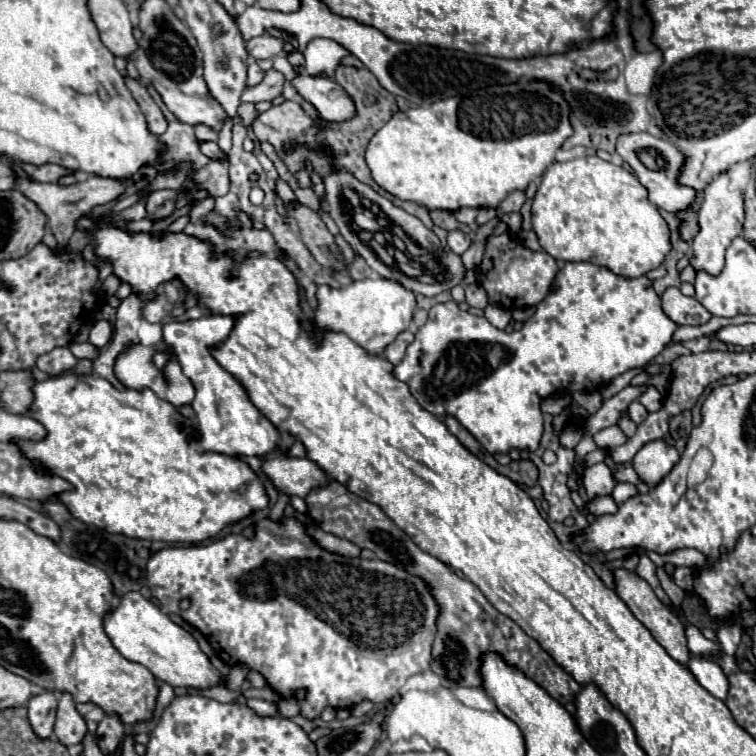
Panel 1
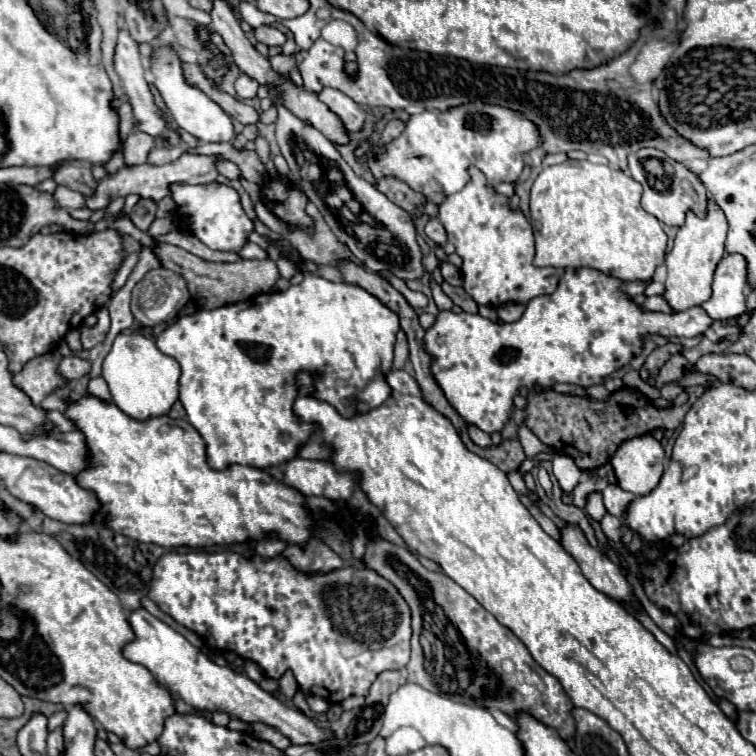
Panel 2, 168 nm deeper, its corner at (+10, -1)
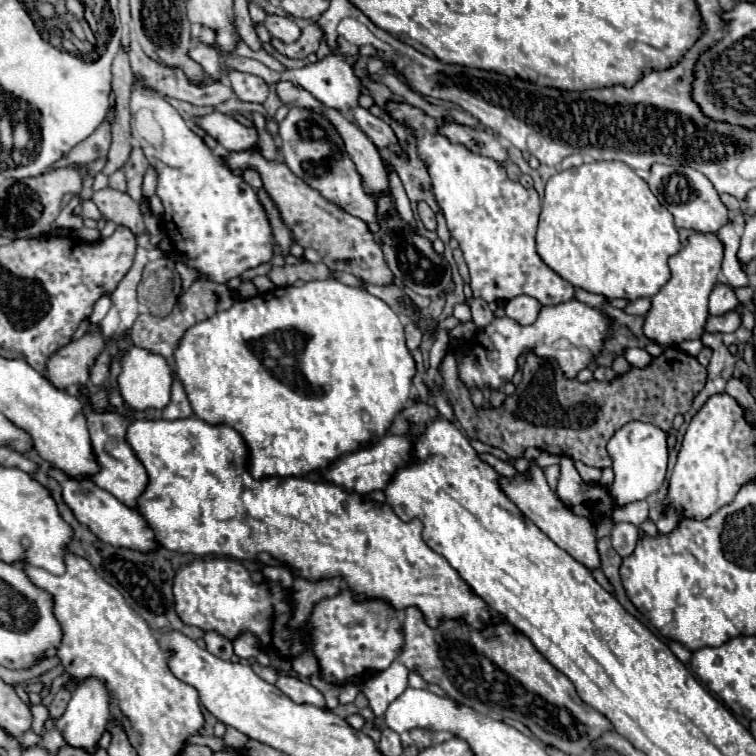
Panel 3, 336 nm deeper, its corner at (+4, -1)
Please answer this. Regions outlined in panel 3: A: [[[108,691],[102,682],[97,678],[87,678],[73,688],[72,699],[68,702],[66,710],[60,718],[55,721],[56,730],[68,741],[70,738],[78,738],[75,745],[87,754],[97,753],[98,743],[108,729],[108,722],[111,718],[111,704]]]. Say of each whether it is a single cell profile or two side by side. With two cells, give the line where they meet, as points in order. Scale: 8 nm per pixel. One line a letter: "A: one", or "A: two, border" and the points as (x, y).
A: one

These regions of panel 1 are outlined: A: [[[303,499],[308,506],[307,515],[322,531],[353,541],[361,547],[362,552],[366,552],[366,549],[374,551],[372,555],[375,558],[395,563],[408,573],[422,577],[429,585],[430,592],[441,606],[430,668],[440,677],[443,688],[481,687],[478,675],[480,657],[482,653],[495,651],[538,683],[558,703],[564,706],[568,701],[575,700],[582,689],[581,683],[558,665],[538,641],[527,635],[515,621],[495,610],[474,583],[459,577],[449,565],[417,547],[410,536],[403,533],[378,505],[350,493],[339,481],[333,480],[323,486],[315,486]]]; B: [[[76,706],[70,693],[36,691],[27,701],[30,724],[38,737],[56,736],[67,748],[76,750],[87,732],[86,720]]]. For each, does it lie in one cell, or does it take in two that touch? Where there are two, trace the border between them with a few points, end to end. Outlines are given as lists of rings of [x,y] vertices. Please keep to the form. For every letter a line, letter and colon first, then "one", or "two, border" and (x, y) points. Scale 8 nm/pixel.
A: one
B: two, border (59, 695), (57, 697), (58, 702), (52, 727), (53, 735)

